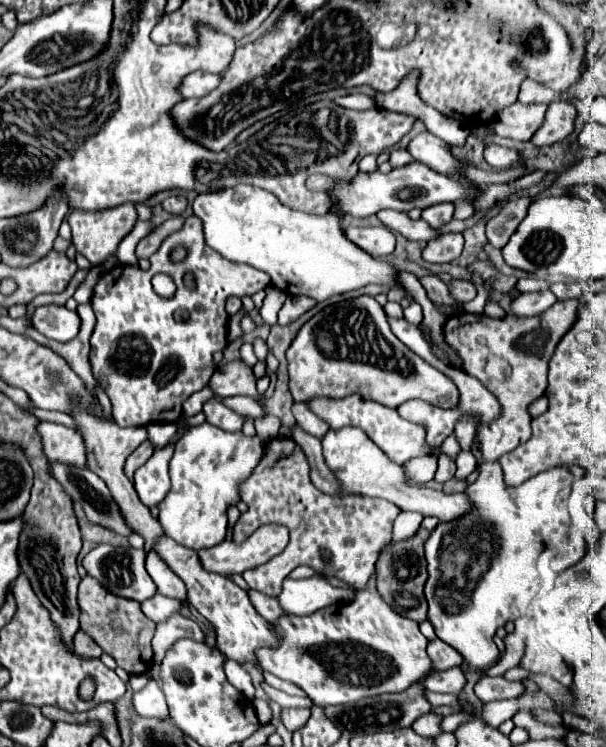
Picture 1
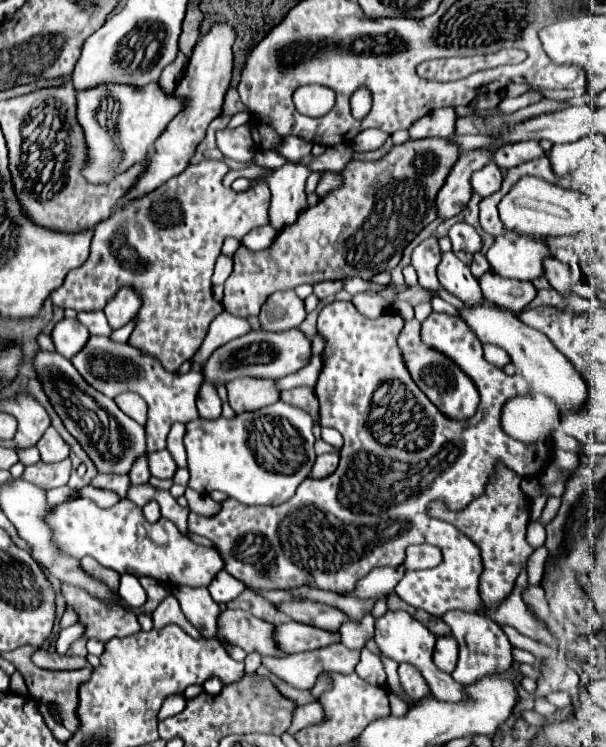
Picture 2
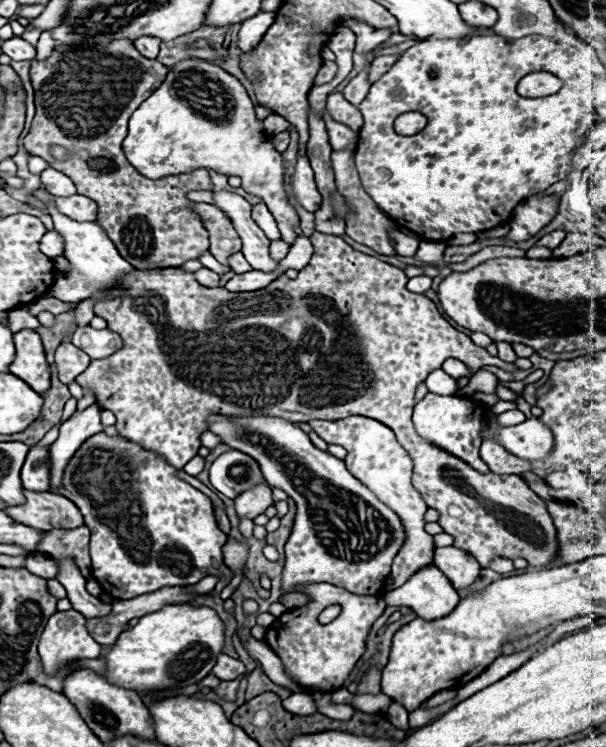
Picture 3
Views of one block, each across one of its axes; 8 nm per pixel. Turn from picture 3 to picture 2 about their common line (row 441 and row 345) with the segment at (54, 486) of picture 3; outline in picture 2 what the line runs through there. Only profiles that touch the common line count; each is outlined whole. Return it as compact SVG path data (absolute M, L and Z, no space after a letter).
M60 320L52 330L52 340L56 344L56 352L66 356L68 360L76 356L90 338L90 332L78 320Z

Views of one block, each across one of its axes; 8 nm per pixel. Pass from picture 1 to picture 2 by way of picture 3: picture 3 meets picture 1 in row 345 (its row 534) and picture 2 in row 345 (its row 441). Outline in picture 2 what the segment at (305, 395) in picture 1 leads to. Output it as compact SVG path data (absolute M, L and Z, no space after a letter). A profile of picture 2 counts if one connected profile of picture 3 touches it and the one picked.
M254 330L240 338L234 338L226 342L224 346L216 348L210 358L202 366L204 380L210 384L226 384L226 380L236 380L238 376L262 376L262 378L282 378L290 372L300 370L308 364L312 352L310 352L310 340L300 330L286 330L286 332L266 332L266 330Z

